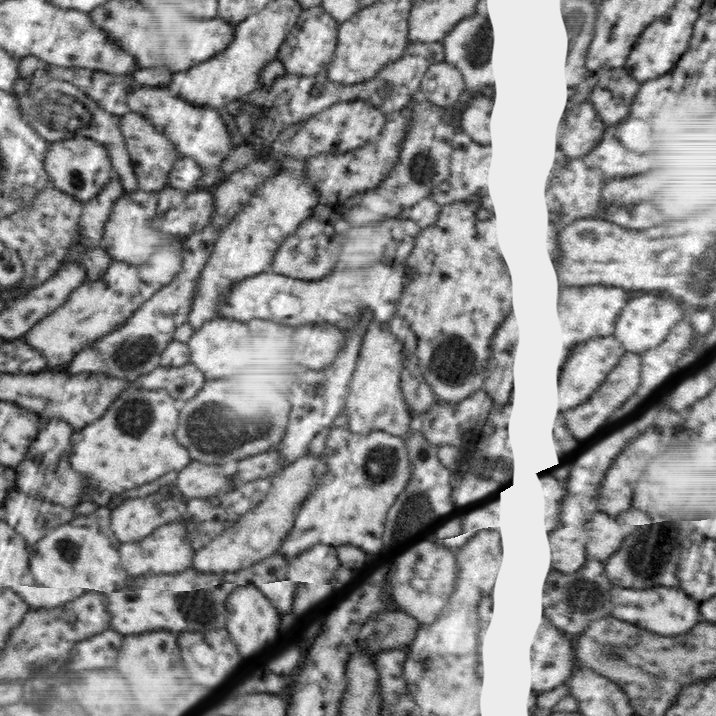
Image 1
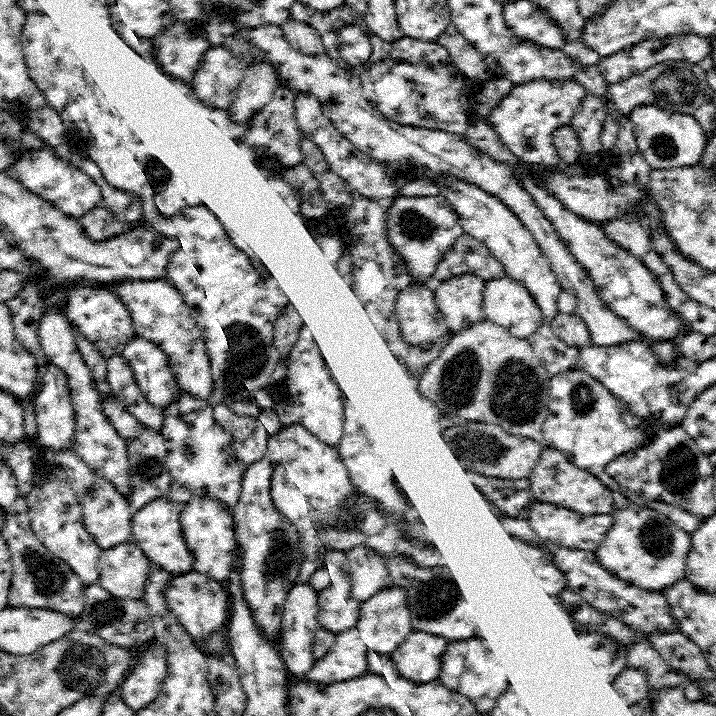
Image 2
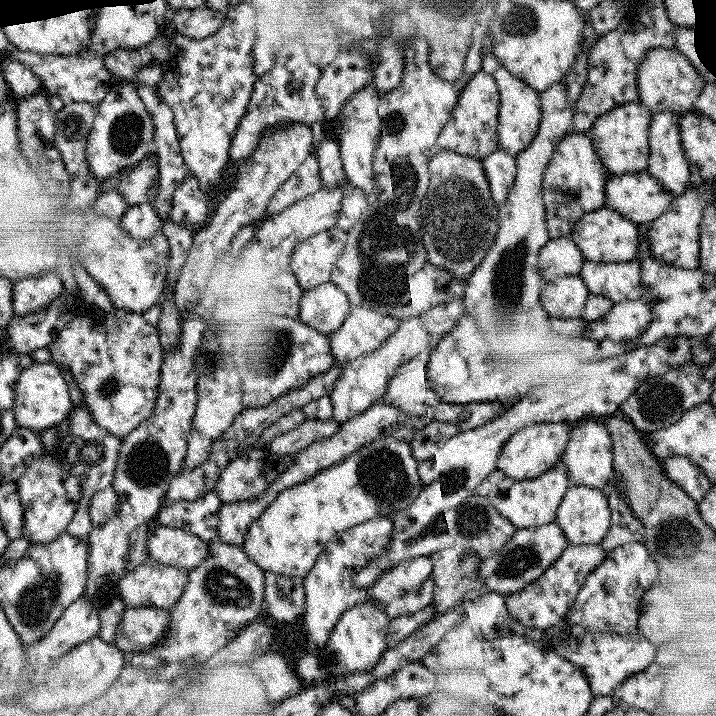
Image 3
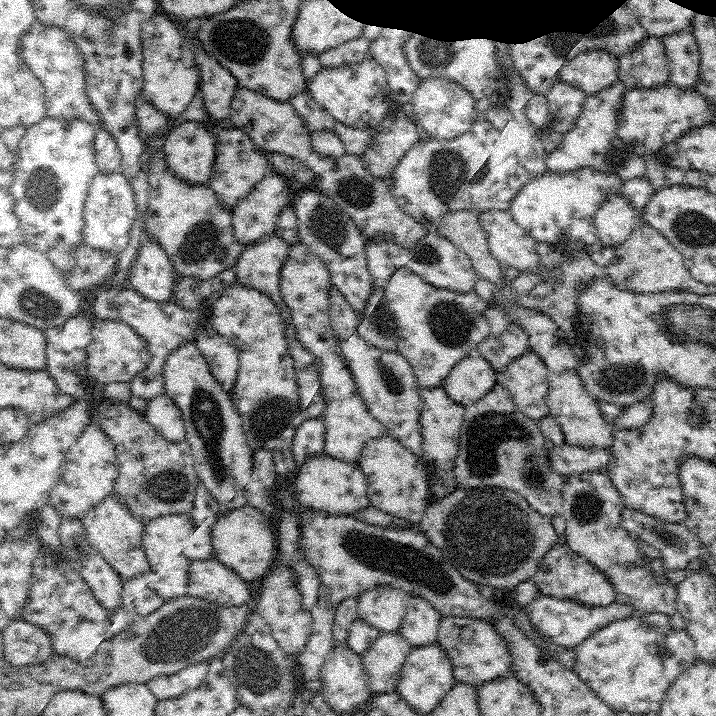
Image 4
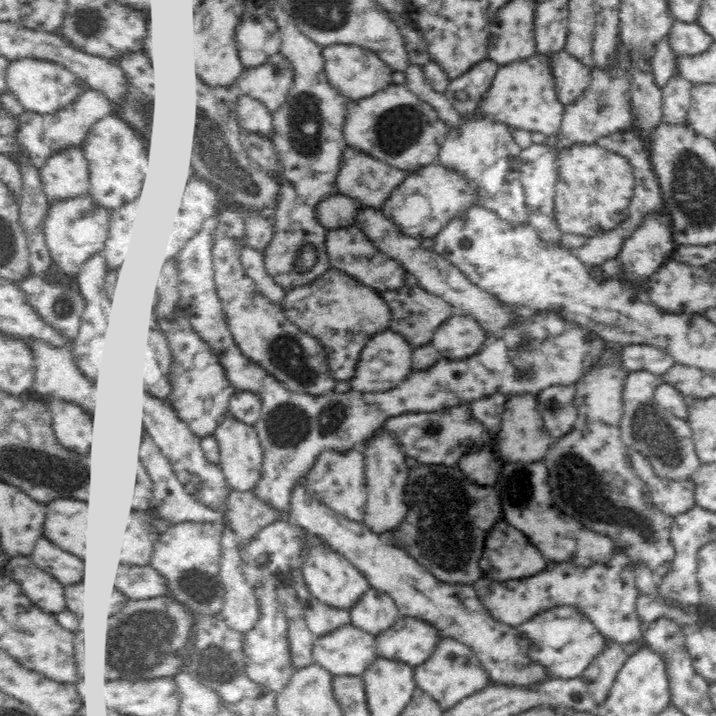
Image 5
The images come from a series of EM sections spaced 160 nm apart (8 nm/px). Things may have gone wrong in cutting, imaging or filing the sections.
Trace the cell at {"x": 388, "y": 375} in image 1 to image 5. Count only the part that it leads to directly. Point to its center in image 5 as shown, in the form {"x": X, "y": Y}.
{"x": 338, "y": 477}

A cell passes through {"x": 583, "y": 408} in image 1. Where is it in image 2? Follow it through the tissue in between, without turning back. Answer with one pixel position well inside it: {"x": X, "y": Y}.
{"x": 121, "y": 378}

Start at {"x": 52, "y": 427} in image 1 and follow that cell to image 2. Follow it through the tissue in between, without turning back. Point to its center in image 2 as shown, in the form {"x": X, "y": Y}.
{"x": 674, "y": 471}

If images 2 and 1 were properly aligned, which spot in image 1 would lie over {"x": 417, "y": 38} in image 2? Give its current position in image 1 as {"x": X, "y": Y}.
{"x": 319, "y": 70}

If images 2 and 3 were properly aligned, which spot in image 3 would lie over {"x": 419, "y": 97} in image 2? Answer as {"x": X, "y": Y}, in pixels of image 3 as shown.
{"x": 125, "y": 375}

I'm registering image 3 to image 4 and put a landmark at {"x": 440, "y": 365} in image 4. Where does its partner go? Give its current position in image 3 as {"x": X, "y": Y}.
{"x": 319, "y": 345}

